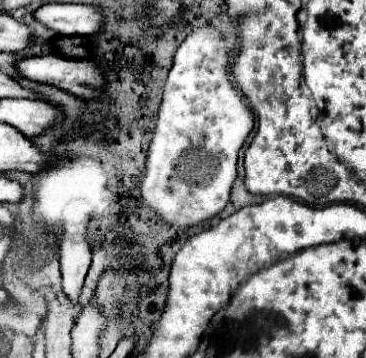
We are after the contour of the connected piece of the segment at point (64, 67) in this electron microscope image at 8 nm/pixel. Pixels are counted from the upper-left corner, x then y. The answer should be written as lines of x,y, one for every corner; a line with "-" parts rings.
58,54
16,60
20,76
62,88
80,98
96,98
104,86
104,74
90,60
70,60

